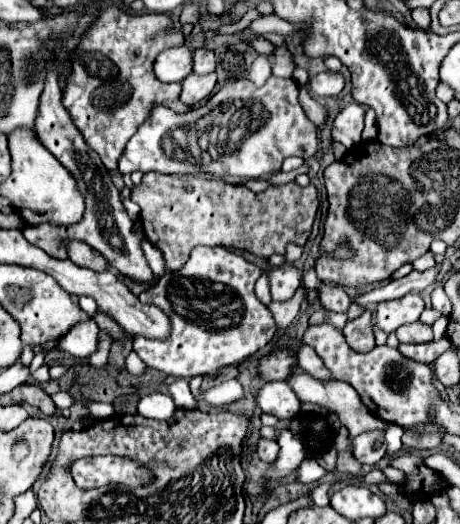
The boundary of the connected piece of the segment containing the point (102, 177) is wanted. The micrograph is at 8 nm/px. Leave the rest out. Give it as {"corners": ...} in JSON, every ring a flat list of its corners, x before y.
{"corners":[[54,71,48,73,46,83,44,83,44,93,40,99,40,113,36,117,36,135,38,135,40,143,50,153,54,153,54,157,74,175,78,189,80,189,84,203,86,203,86,215,82,217,82,223,74,223,74,227,54,227,48,223,26,225,22,229,24,237,32,245,44,249,48,255,58,257,58,259,66,257,66,247,62,247,62,239,82,239,82,243,88,243,90,247,94,247,110,263,110,267,114,267,116,271,130,275,138,281,148,283,154,275,142,255,142,249,140,249,142,237,132,233,132,219,126,215,126,209,120,201,120,191,114,187,104,163,84,143,82,135,78,133,78,129,70,121,70,115,62,105,62,89,58,83,58,75]]}

